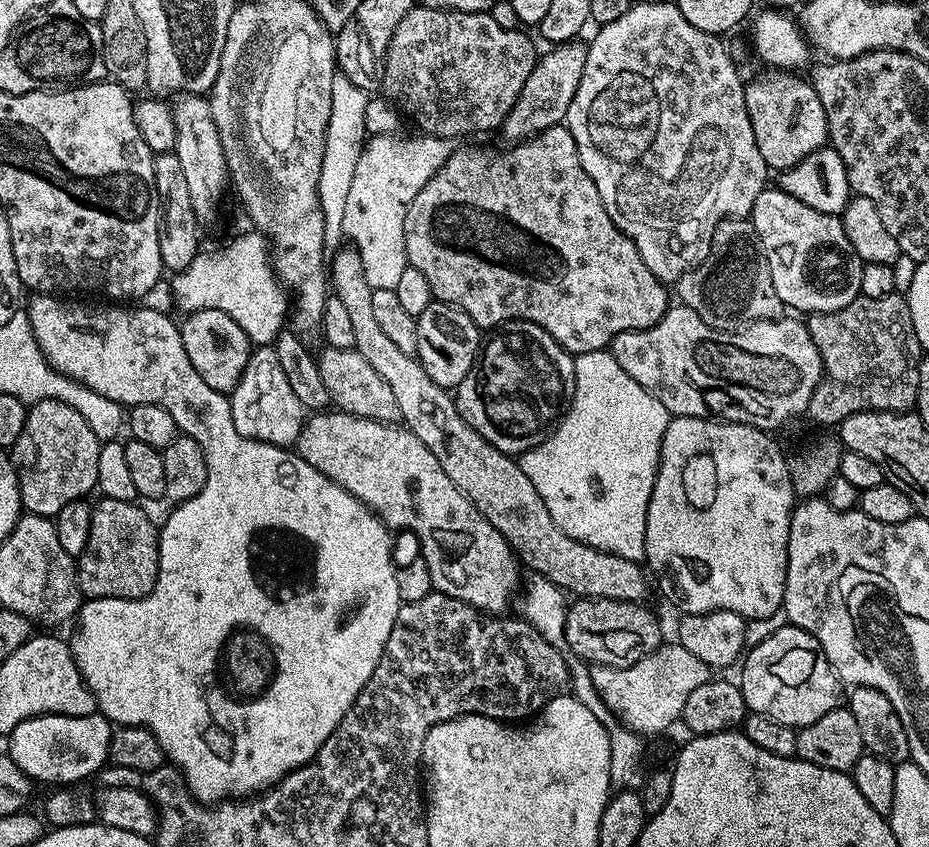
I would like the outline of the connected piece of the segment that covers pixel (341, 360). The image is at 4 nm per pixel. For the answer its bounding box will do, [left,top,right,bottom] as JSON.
[316,347,400,424]

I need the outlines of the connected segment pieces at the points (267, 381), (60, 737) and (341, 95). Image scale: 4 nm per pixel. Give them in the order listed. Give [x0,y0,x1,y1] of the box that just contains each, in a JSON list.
[[230,346,306,448],[6,714,114,786],[318,75,370,246]]

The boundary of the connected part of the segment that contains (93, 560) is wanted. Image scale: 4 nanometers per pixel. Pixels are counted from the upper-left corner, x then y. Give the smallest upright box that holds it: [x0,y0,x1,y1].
[76,498,160,600]

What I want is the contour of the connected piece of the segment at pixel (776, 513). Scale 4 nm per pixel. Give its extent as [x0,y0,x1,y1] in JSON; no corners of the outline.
[644,416,798,621]

